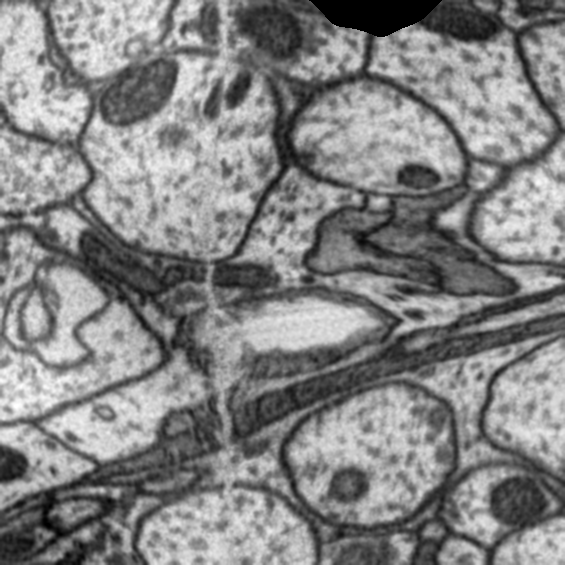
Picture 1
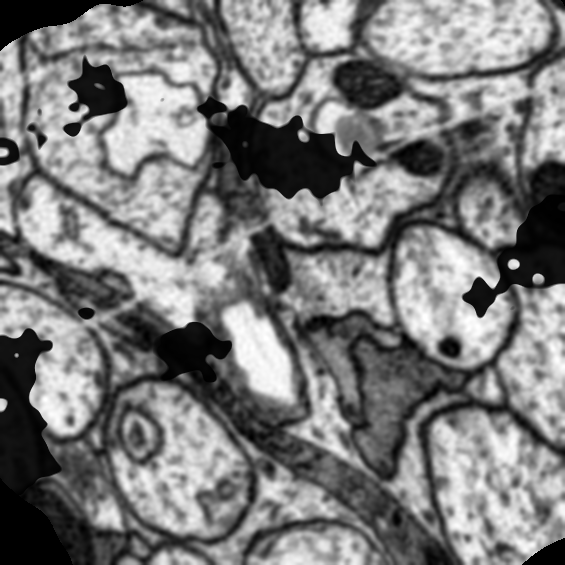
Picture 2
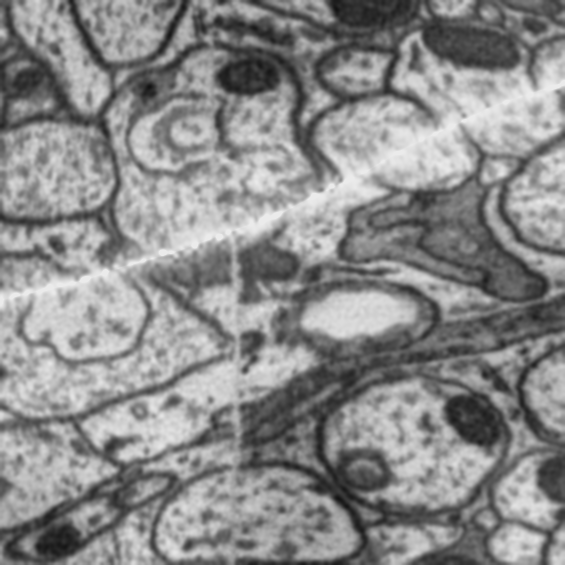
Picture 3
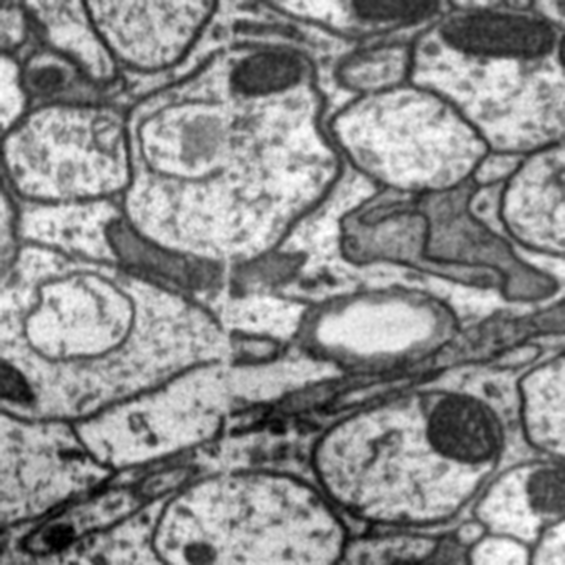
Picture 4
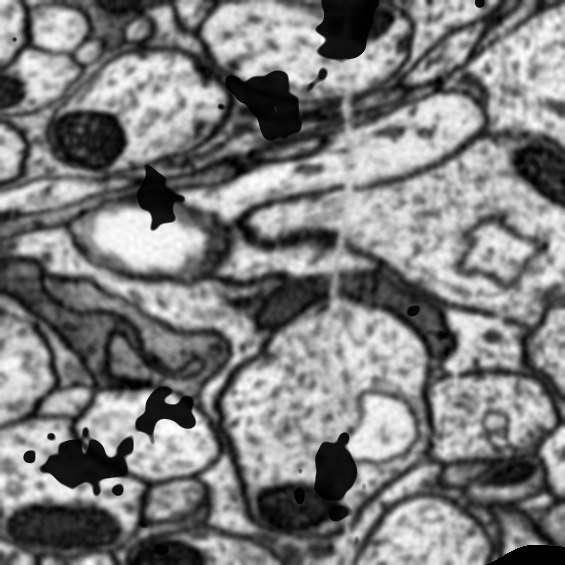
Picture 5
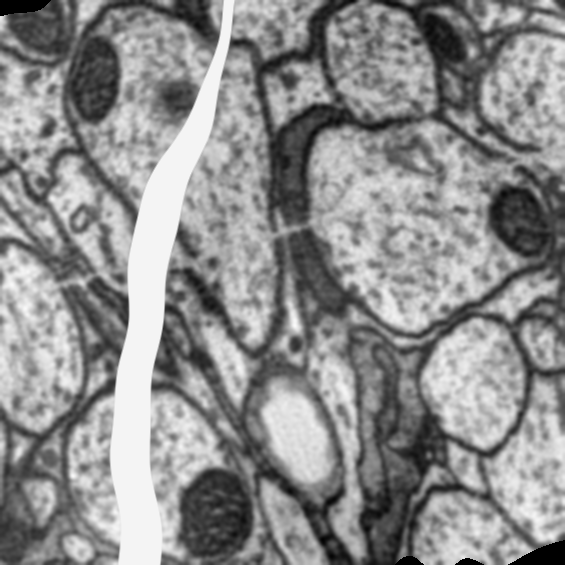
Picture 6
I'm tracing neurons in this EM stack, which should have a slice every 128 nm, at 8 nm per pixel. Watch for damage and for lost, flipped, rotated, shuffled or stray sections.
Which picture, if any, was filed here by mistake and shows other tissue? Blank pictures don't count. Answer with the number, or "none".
none

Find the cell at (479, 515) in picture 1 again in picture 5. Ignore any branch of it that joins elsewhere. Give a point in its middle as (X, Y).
(31, 83)

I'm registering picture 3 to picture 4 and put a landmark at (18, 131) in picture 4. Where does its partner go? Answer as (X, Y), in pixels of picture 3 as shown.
(15, 137)

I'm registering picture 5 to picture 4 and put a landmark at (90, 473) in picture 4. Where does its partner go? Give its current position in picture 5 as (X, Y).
(476, 76)

